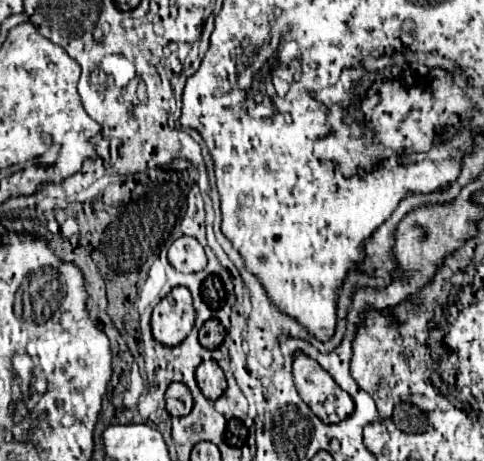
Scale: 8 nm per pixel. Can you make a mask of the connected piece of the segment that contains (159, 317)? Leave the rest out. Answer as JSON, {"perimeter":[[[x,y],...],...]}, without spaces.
{"perimeter":[[[174,287],[152,311],[152,333],[162,345],[182,343],[194,327],[192,295],[186,287]]]}

